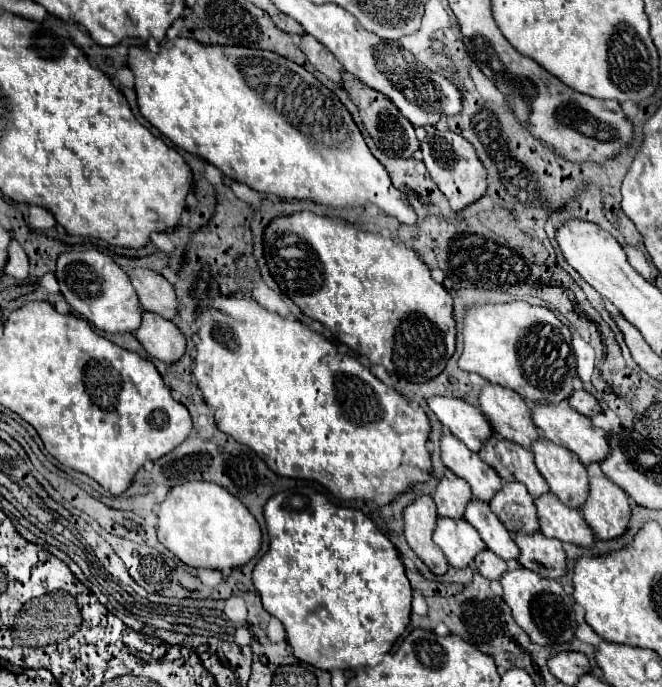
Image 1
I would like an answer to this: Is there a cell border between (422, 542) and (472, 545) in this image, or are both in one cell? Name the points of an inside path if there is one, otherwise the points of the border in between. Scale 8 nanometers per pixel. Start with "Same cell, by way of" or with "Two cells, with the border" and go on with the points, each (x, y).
Two cells, with the border (438, 517), (433, 540), (445, 553), (450, 567)

